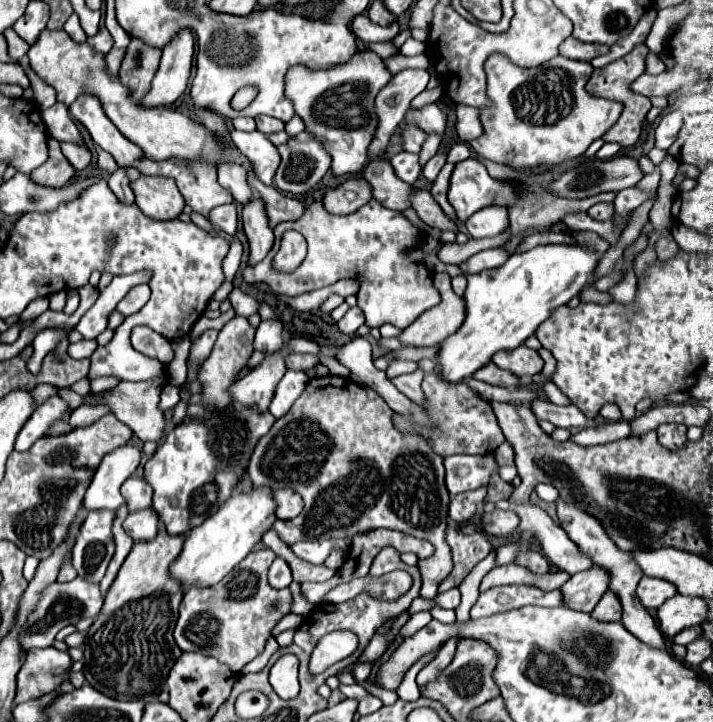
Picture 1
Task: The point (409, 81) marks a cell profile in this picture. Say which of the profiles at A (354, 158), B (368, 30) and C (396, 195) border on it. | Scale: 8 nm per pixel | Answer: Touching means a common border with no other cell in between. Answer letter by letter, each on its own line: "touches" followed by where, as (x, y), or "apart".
A: touches (377, 118)
B: apart
C: touches (375, 158)

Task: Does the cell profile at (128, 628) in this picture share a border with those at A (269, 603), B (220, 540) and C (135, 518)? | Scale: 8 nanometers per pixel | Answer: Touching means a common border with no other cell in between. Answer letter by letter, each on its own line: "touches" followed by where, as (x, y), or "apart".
A: touches (176, 622)
B: touches (174, 561)
C: touches (149, 539)

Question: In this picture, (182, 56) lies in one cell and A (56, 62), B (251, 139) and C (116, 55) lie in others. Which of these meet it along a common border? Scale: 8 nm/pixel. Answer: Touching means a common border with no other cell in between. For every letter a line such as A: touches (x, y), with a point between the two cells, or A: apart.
A: touches (151, 106)
B: apart
C: apart

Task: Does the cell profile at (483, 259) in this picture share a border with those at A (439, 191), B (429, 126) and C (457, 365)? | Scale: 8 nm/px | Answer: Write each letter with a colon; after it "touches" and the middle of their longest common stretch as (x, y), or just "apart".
A: apart
B: apart
C: touches (486, 269)

